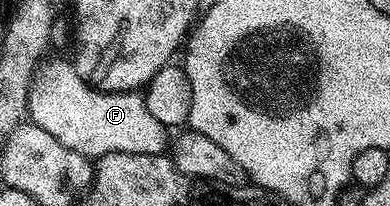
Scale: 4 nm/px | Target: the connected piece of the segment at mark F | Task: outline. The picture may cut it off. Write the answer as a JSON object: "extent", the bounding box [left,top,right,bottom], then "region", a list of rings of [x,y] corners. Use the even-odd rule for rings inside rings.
{"extent":[28,61,169,160],"region":[[[71,61],[47,62],[42,66],[44,79],[33,77],[32,90],[28,93],[28,118],[46,128],[58,144],[74,148],[74,152],[89,160],[110,152],[162,154],[169,149],[169,131],[154,120],[143,93],[135,90],[98,90],[78,76]]]}

